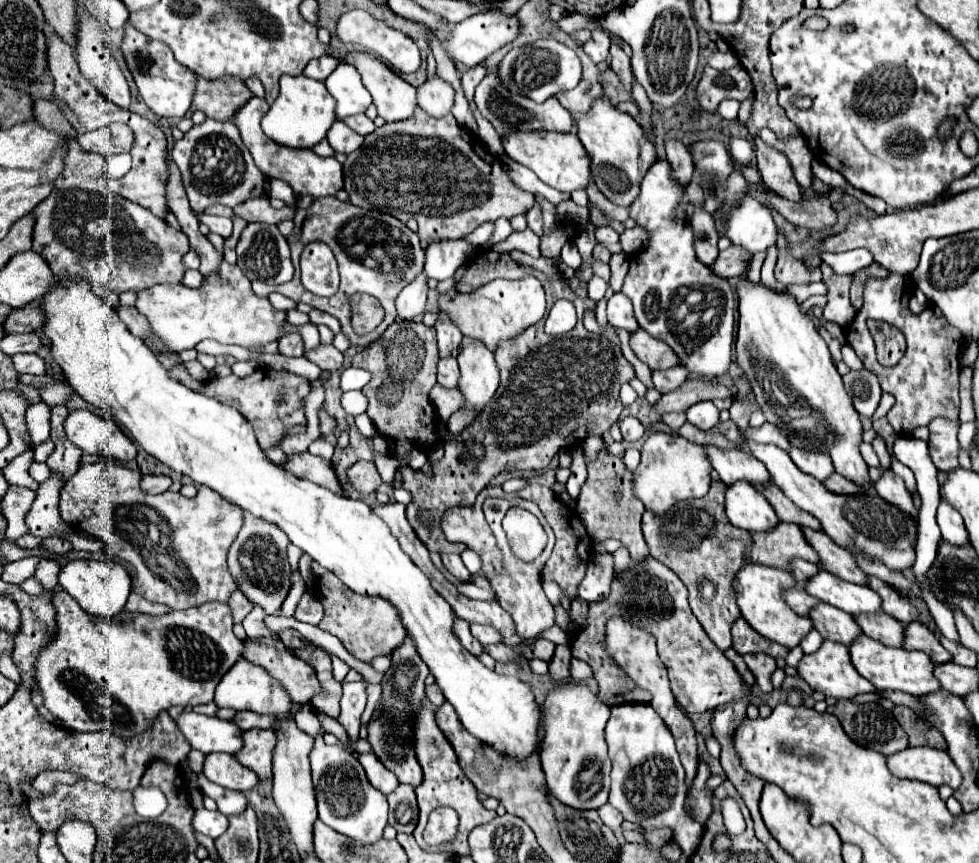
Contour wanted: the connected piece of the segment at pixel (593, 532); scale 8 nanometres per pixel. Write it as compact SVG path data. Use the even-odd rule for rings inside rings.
M603 451L597 461L593 463L587 461L587 471L589 471L589 479L581 487L581 495L577 499L577 515L587 527L587 533L595 541L619 539L629 549L631 559L635 563L645 561L651 555L641 533L641 515L645 507L633 493L633 485L631 485L633 473L625 469L619 457L611 457L607 455L607 451Z

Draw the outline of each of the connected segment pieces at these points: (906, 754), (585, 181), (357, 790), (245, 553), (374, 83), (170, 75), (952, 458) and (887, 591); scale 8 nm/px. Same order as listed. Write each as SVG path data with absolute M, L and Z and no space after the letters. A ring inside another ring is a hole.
M907 747L887 757L889 771L901 779L917 779L929 785L949 785L957 789L963 781L957 765L947 751L933 747Z
M533 131L533 133L517 133L515 137L503 139L505 153L531 169L543 183L551 185L557 191L575 191L575 189L587 189L591 179L591 157L585 153L585 147L573 133L545 133L545 131Z
M317 737L309 753L309 761L319 819L331 829L345 833L361 845L371 845L373 841L379 841L387 825L387 797L381 791L373 789L357 757L349 753L341 743L327 745L321 737Z
M245 513L245 523L233 541L227 563L233 581L237 583L239 591L253 603L263 607L265 613L277 613L289 593L289 575L291 567L287 561L287 545L289 539L281 529L273 523L261 521L259 517L253 517L251 513Z
M349 51L341 55L343 63L351 63L361 77L365 79L365 87L373 97L373 103L377 107L379 117L383 117L385 121L401 121L405 117L413 117L413 111L417 107L417 89L413 85L409 85L407 81L403 81L395 71L391 71L383 61L379 61L375 55L371 53L357 53L357 51Z
M129 23L125 25L125 39L123 39L121 51L127 59L129 71L133 73L139 93L147 103L147 107L159 117L185 117L195 95L195 85L197 85L195 73L185 69L181 63L177 63L171 49L165 43L145 37Z
M941 417L937 421L931 421L929 425L929 433L931 433L929 453L939 471L949 471L953 467L959 467L957 429L959 429L959 421L945 421Z
M869 577L869 587L881 595L881 599L883 599L883 611L887 615L899 619L903 625L909 625L909 623L919 619L919 613L911 605L911 601L907 597L903 597L899 591L895 591L893 587L887 587L887 583L883 583L881 579Z

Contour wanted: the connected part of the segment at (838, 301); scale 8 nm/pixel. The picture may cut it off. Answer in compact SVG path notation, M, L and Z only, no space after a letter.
M821 263L823 283L829 287L829 321L839 325L849 325L855 317L855 309L849 303L849 287L853 283L853 275L837 275L829 265Z

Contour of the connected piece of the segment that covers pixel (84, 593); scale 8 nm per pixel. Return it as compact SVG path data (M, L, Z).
M77 559L61 567L59 571L59 585L81 605L83 611L95 617L111 619L123 607L131 591L131 577L129 573L115 561L97 561L97 559Z

